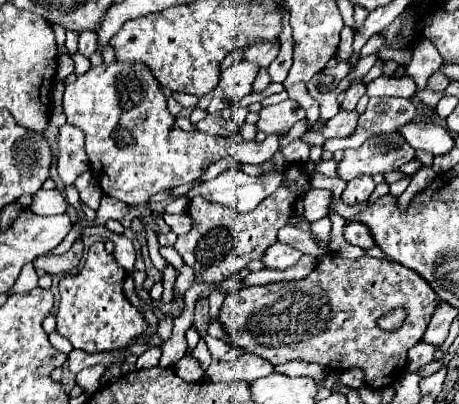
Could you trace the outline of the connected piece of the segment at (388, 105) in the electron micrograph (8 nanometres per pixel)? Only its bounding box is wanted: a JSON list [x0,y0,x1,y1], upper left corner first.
[325,98,415,150]

